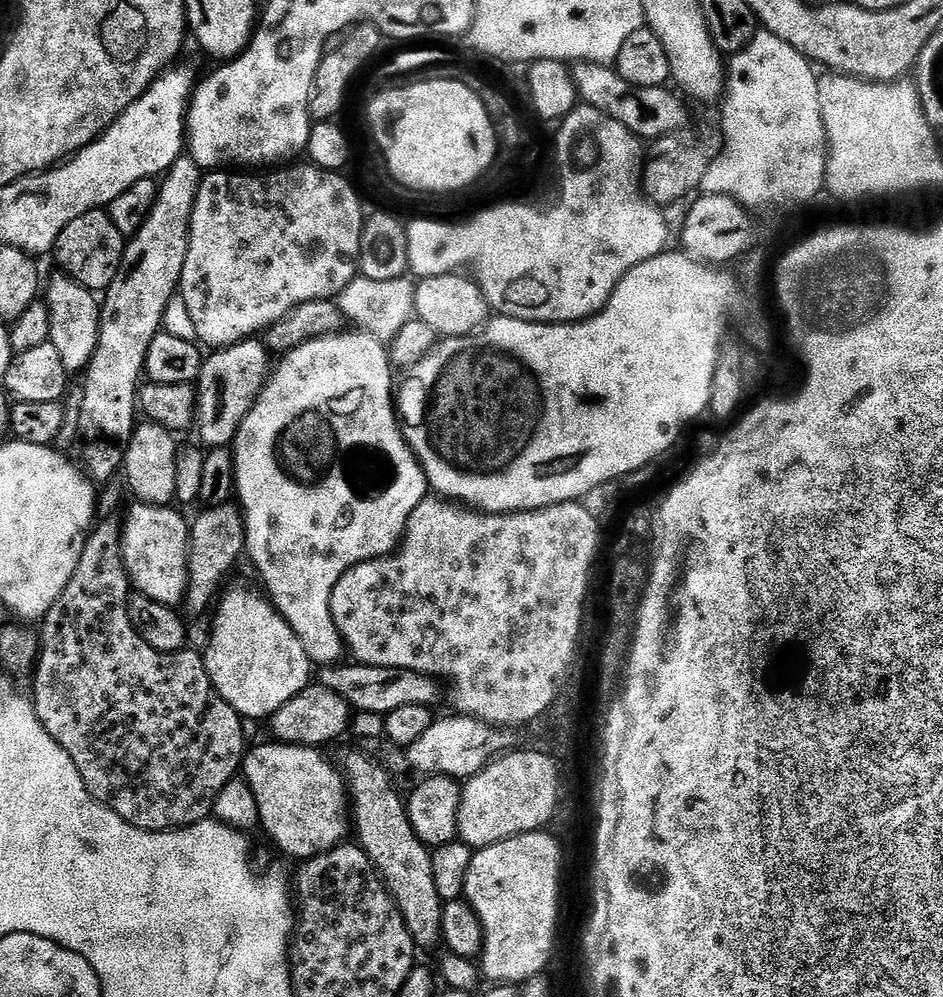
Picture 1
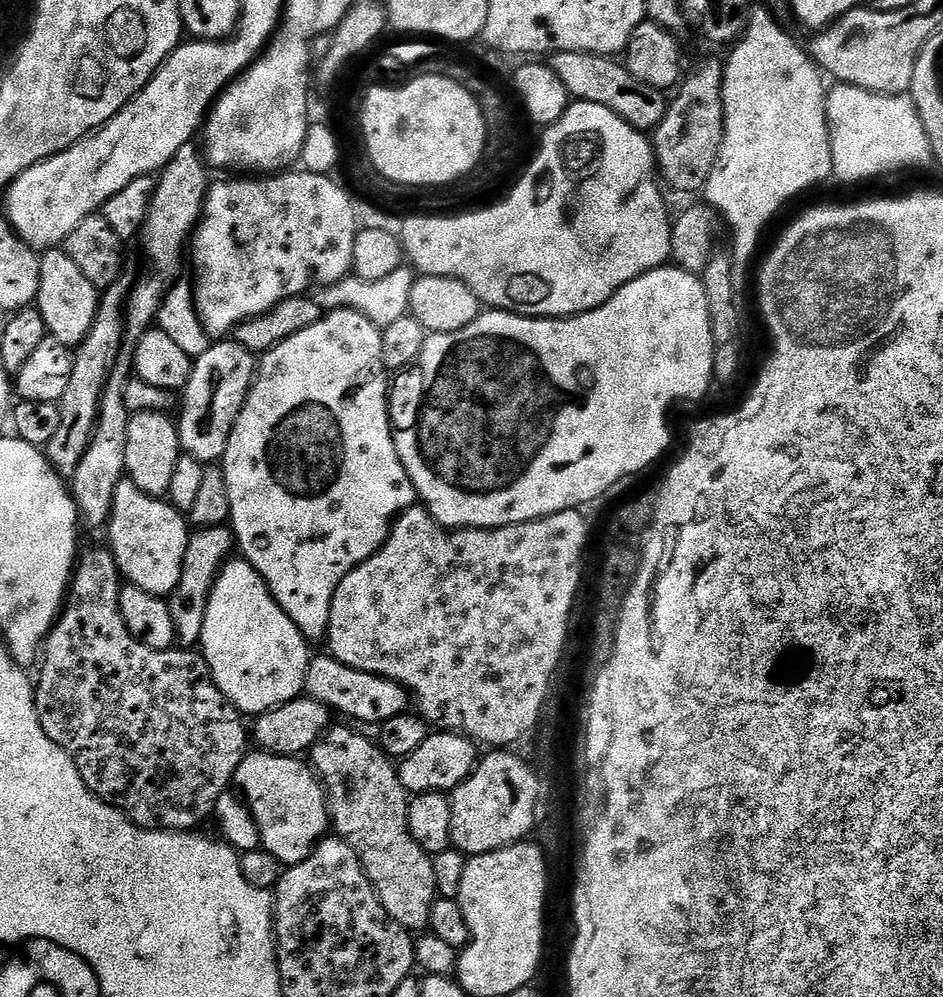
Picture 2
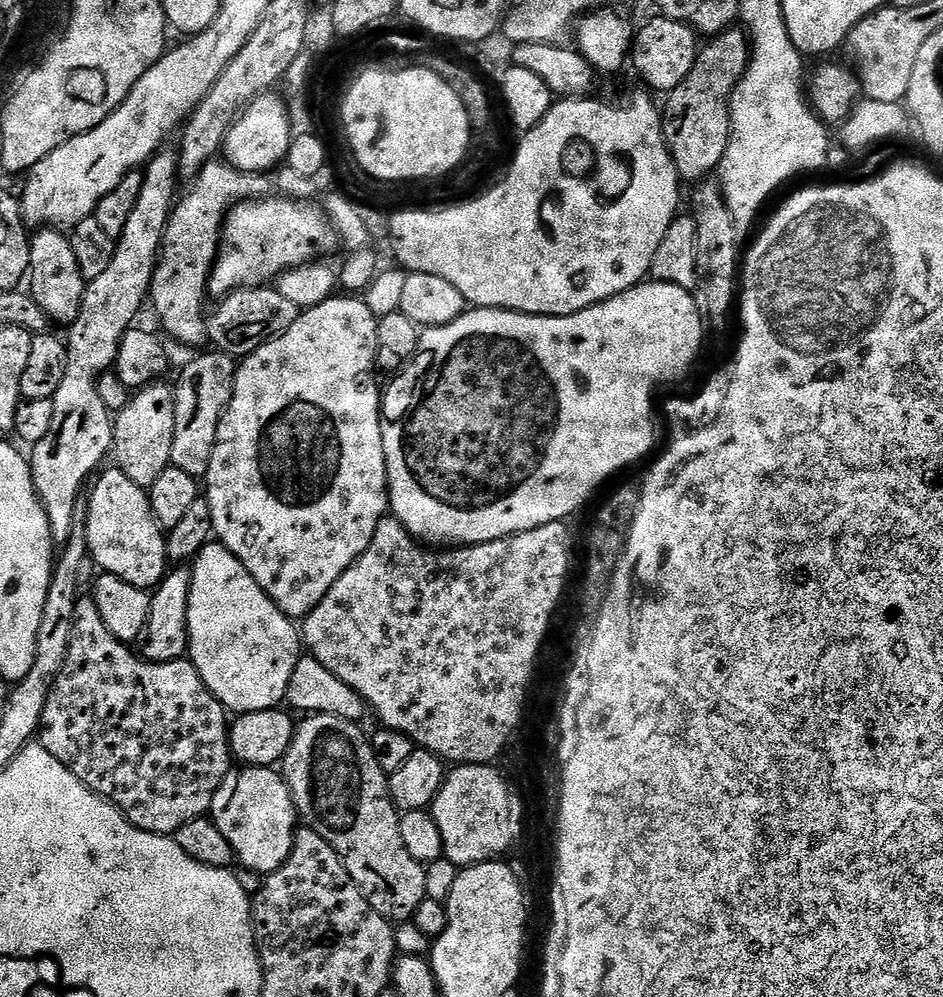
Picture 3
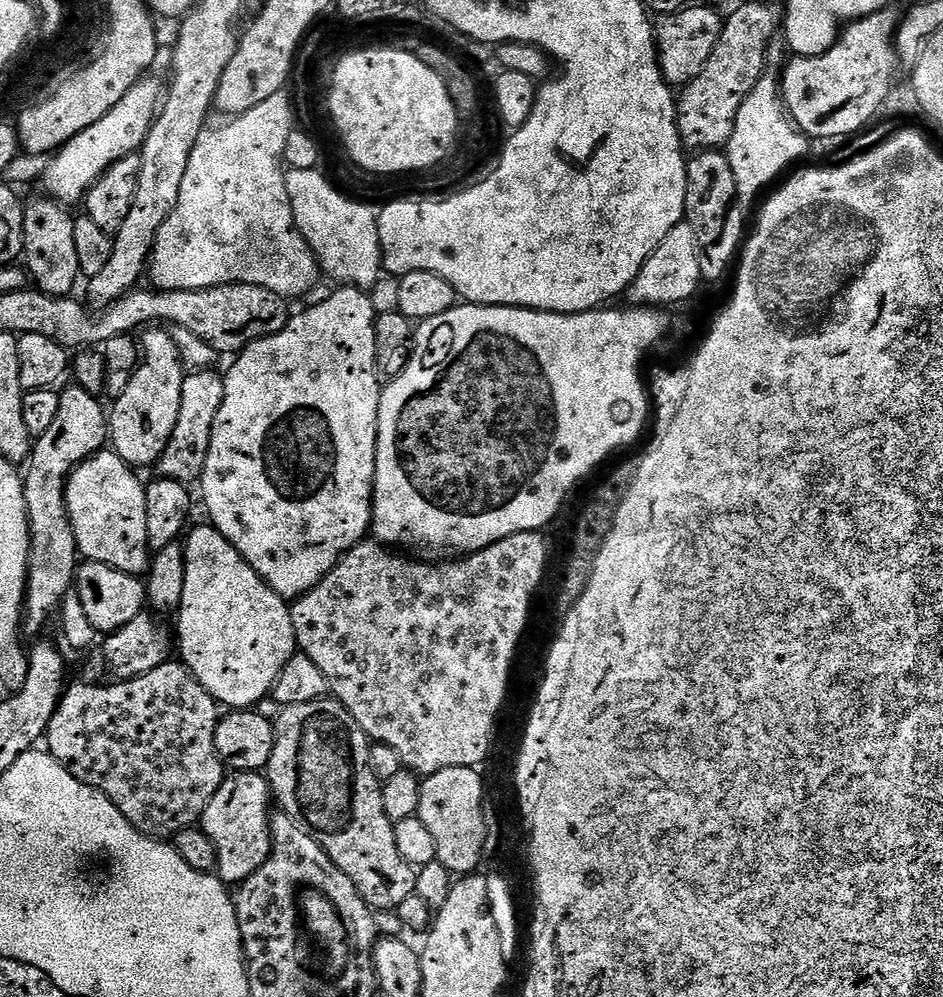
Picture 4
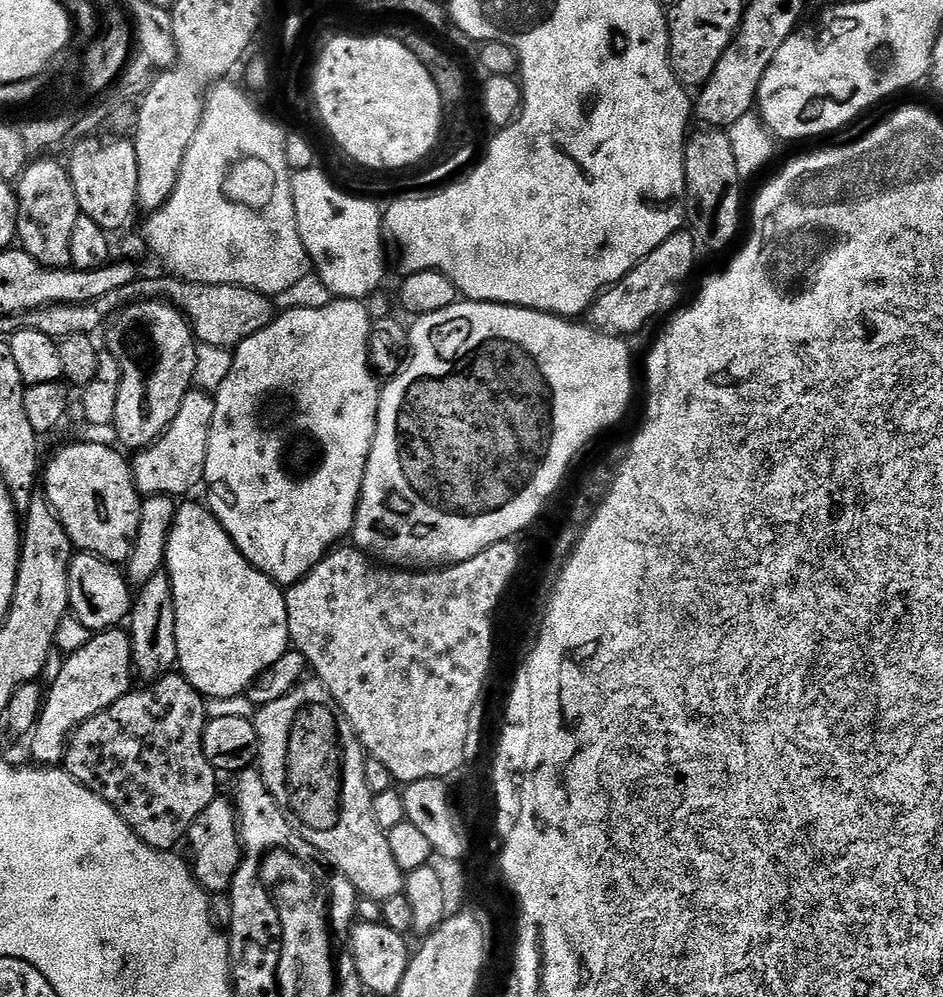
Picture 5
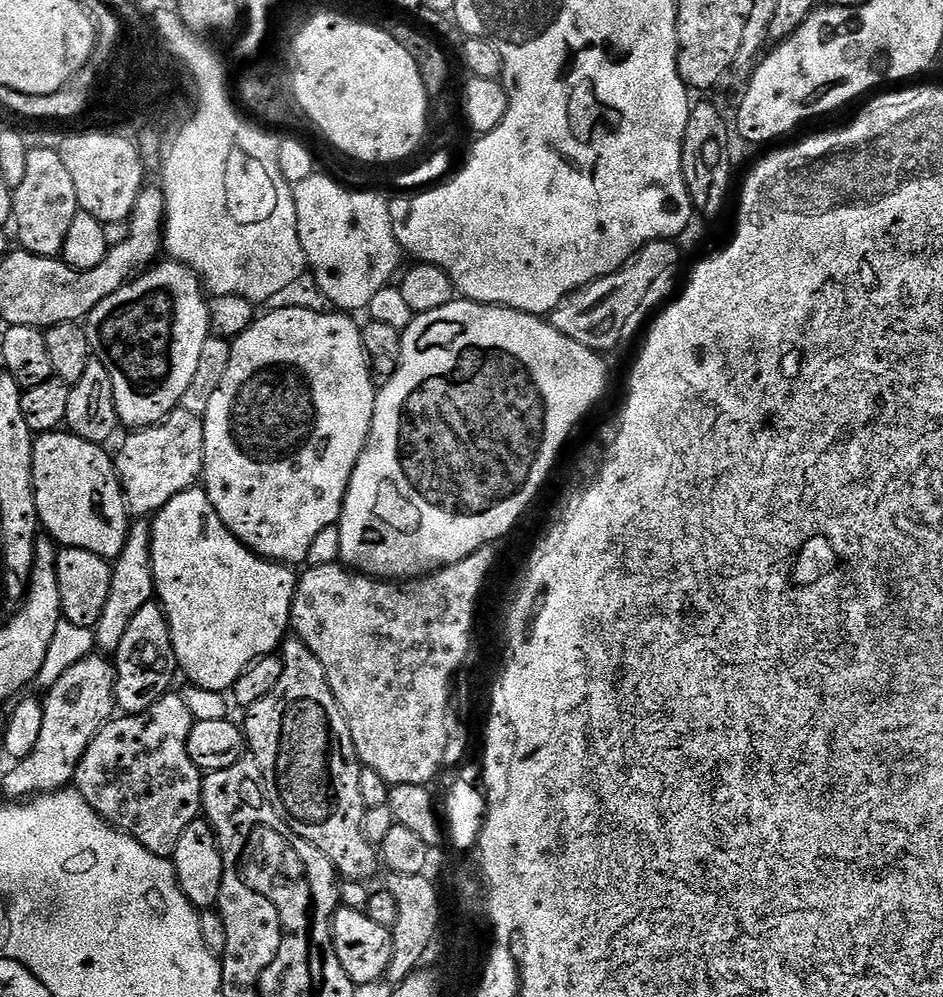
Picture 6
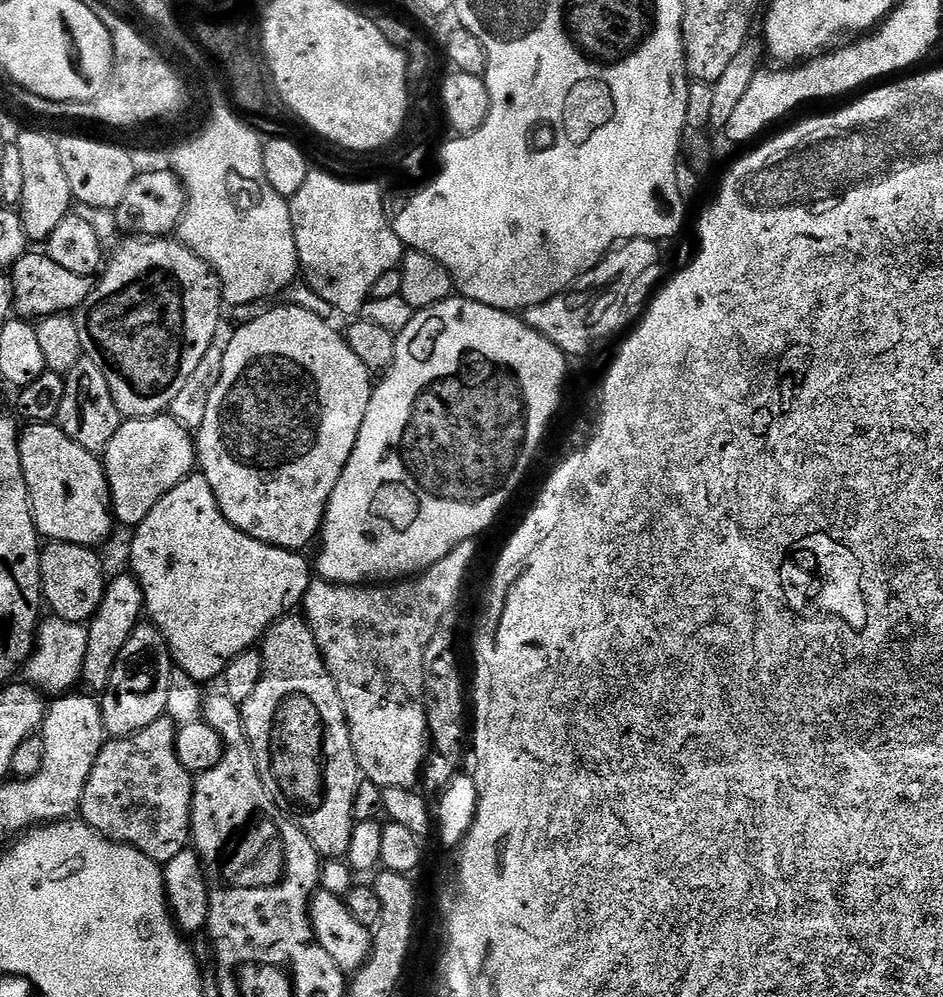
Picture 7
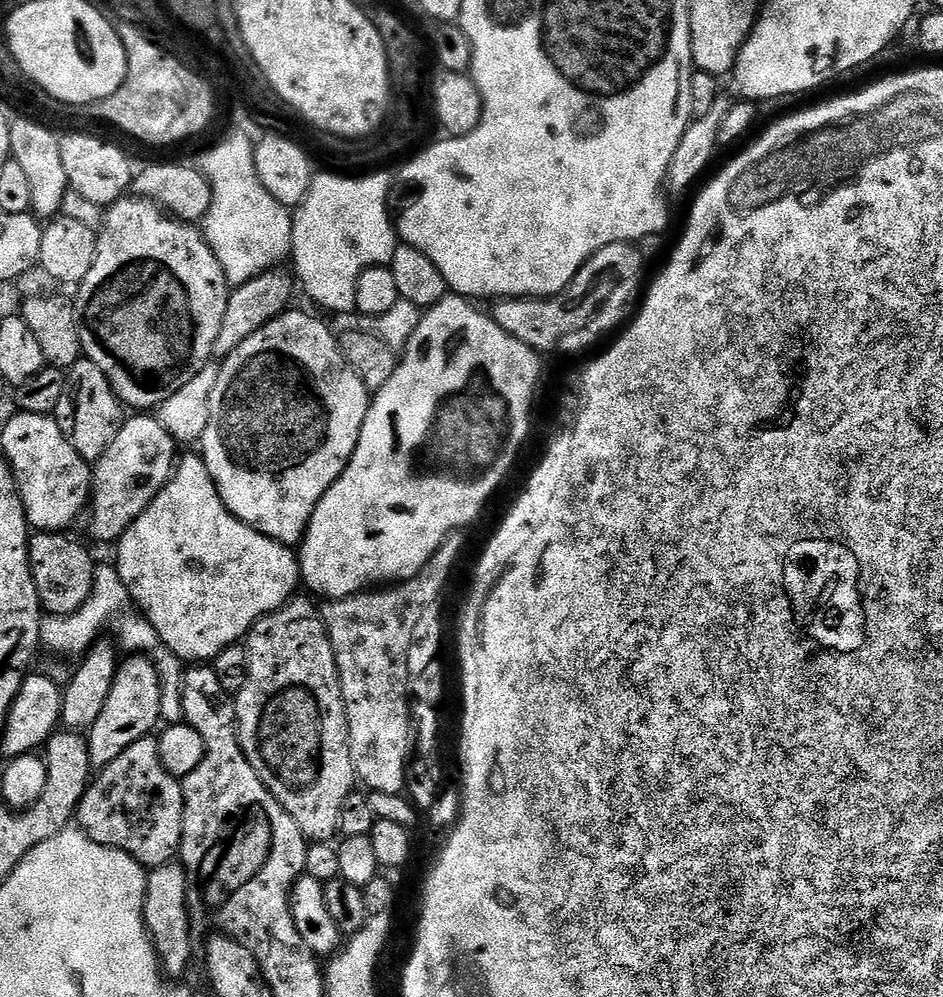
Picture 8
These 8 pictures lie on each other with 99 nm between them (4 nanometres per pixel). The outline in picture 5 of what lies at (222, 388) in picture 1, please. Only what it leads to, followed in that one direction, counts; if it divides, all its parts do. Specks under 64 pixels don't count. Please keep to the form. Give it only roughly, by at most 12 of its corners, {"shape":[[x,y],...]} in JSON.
{"shape":[[190,390],[131,457],[141,497],[204,484],[215,399]]}

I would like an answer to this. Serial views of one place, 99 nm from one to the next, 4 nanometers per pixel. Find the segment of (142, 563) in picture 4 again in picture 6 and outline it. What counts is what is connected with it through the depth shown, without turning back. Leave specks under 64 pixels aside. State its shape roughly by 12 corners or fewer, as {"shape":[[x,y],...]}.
{"shape":[[71,430],[34,440],[43,531],[112,562],[130,513],[113,457]]}

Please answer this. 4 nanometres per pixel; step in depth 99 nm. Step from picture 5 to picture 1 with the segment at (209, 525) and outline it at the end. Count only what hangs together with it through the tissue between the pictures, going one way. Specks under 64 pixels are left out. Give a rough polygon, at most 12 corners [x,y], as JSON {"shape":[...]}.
{"shape":[[234,592],[206,651],[249,721],[309,687],[314,665],[275,607]]}

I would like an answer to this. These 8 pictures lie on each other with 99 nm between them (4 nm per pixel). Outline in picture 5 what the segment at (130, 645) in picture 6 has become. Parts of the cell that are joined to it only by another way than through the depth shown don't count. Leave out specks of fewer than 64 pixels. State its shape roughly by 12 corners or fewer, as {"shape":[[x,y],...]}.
{"shape":[[167,571],[139,585],[126,631],[141,681],[178,664]]}

